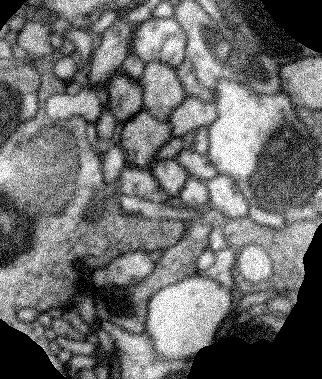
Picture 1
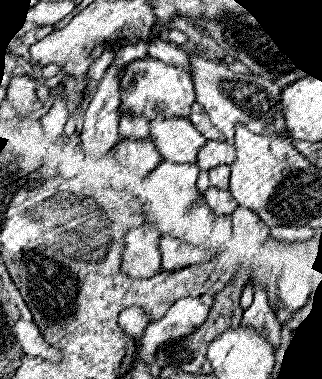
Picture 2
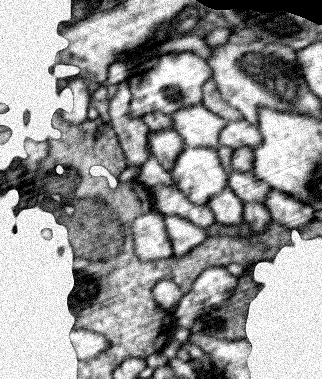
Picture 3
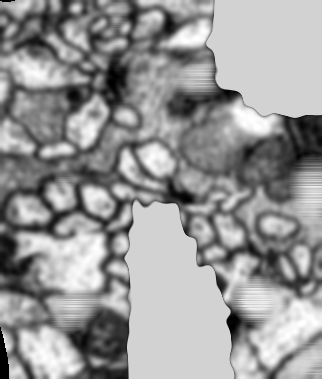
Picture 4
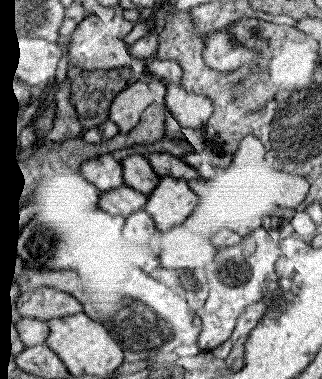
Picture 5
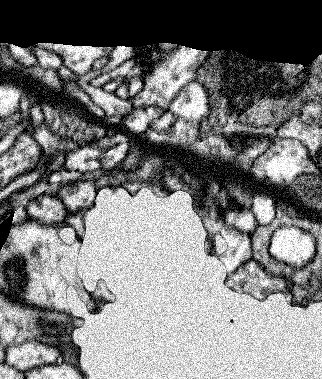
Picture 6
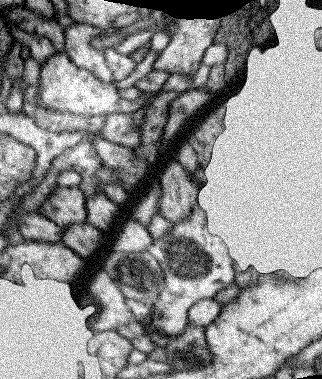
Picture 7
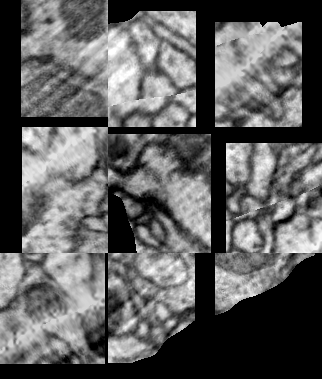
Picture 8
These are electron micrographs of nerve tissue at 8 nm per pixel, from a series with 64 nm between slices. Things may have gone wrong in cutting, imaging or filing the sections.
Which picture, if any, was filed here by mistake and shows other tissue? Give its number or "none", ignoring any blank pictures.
none

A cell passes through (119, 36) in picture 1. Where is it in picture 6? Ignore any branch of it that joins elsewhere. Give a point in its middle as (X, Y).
(232, 252)

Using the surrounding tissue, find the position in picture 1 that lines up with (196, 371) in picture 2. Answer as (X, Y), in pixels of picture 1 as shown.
(135, 330)

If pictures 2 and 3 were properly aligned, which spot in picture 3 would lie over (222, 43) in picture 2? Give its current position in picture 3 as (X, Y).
(224, 18)

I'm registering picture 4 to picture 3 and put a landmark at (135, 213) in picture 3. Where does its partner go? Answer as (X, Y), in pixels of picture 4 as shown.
(181, 179)

